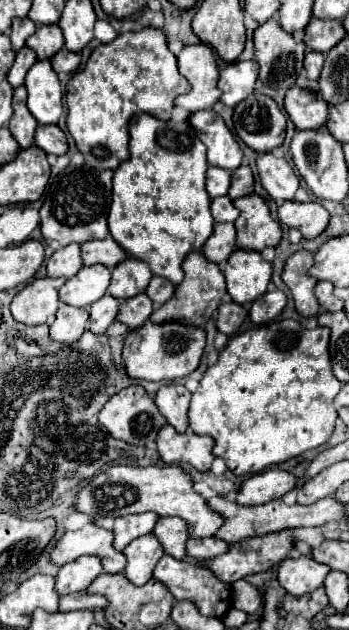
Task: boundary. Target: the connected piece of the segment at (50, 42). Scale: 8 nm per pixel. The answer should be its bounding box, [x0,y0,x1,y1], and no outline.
[26,25,64,59]

